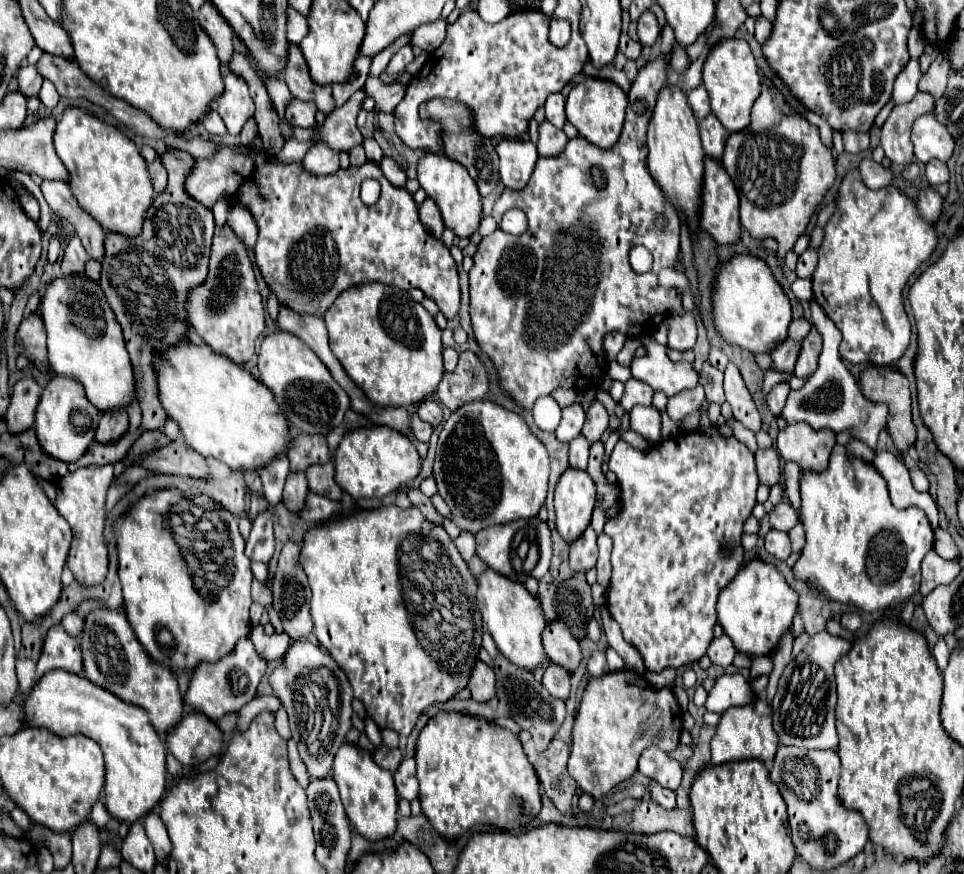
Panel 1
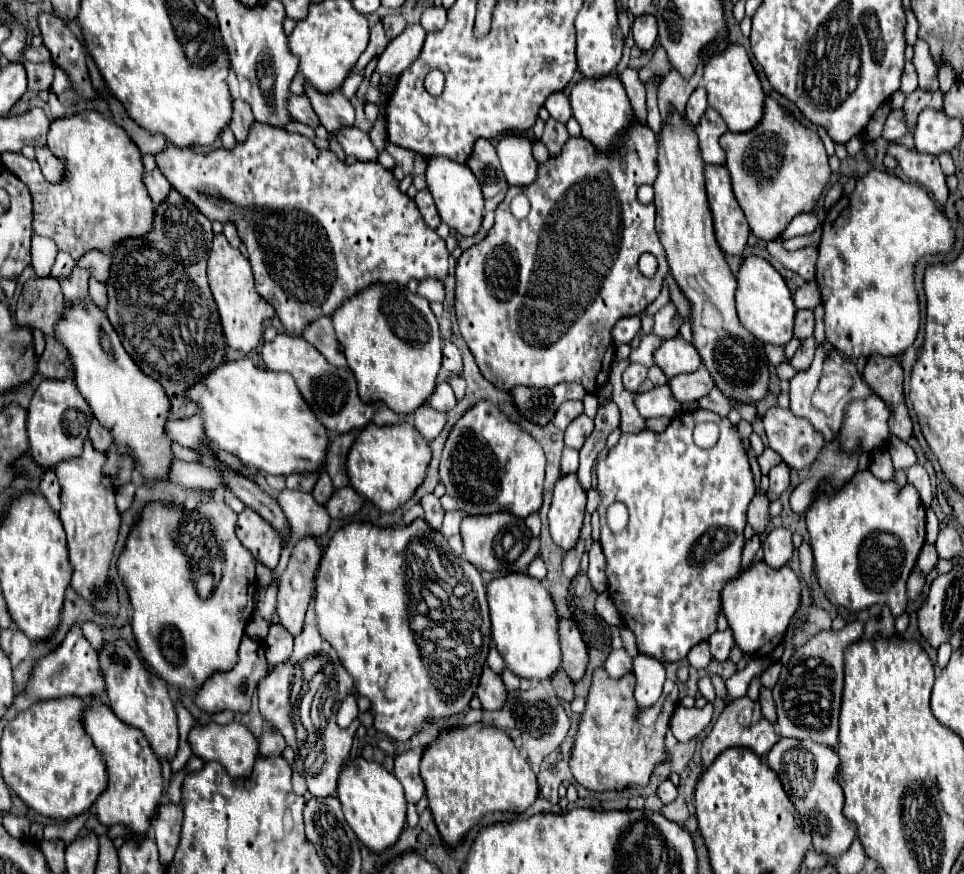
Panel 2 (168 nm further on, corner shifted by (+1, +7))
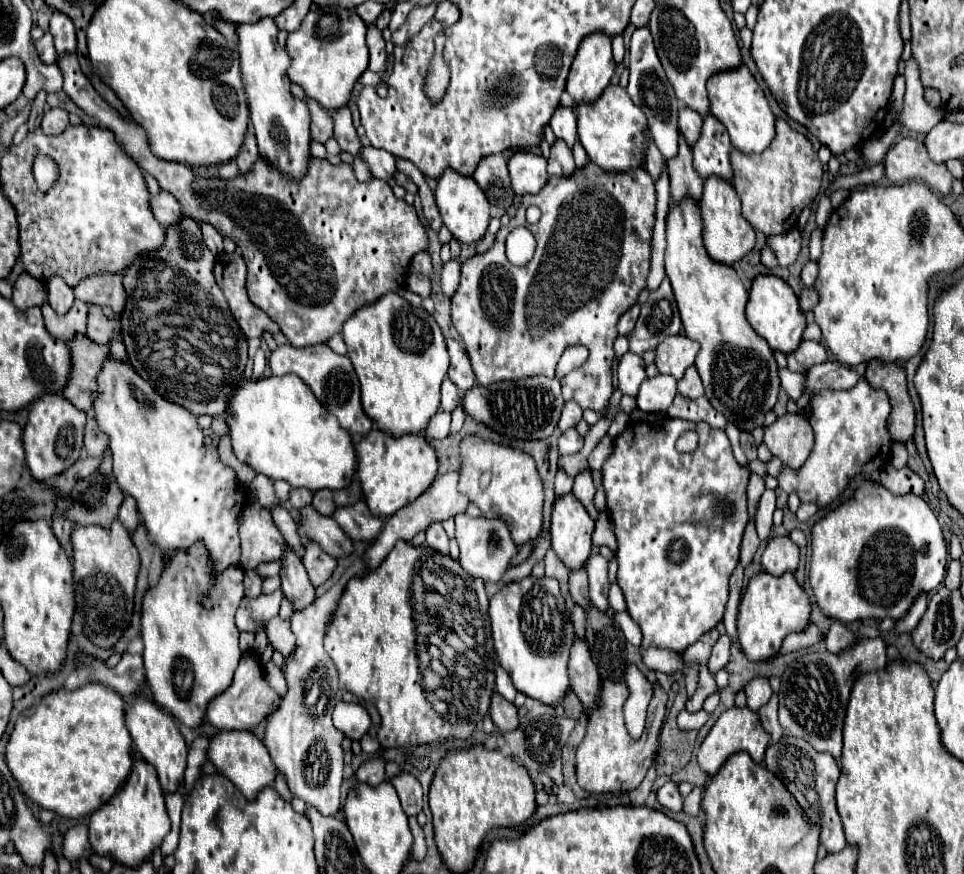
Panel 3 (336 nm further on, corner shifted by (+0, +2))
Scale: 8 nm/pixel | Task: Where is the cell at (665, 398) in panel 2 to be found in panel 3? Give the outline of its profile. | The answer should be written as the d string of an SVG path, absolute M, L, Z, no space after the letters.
M657 374L655 378L647 378L637 394L637 406L647 412L665 412L673 404L673 398L677 394L677 380L673 376Z

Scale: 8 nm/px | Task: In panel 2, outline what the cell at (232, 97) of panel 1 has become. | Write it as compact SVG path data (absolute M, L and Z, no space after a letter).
M240 97L234 99L234 117L232 117L232 123L230 123L230 129L236 137L238 143L246 141L248 137L248 131L250 127L254 125L254 115L252 115L252 109L248 107L248 103L244 103Z

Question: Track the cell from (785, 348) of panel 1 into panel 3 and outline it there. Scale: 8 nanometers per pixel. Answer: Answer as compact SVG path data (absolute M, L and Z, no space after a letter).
M805 288L803 292L801 292L801 296L799 296L799 306L801 306L801 312L803 314L807 314L811 308L815 308L817 306L817 292L813 290L813 288Z

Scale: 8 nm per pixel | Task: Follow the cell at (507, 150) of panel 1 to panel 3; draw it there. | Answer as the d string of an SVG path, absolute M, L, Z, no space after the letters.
M519 150L519 152L511 154L511 158L507 160L507 168L511 174L513 192L519 196L537 194L549 178L545 164L547 164L547 160L533 152Z

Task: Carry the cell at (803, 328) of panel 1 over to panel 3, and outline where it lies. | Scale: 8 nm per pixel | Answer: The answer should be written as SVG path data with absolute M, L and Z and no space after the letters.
M809 262L803 272L801 272L801 280L803 280L803 286L805 288L813 288L815 286L815 278L817 278L817 264L815 262Z

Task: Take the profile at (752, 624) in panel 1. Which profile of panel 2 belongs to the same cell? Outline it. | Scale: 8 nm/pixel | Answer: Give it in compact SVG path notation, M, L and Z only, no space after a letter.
M764 561L754 563L722 591L722 609L734 631L734 641L750 657L768 657L784 641L784 633L798 605L800 581L788 565L774 571Z

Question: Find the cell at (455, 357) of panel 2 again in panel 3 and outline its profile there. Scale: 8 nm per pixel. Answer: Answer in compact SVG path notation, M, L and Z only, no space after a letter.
M447 340L447 350L449 350L449 356L451 356L451 366L449 366L449 380L459 388L461 394L469 392L469 388L475 386L475 376L473 376L473 370L471 370L471 362L469 362L469 356L465 354L465 350L459 346L457 340Z

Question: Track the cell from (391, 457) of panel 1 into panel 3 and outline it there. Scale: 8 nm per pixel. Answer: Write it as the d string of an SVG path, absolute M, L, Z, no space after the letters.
M373 428L357 444L357 476L361 480L365 502L379 518L393 516L397 510L419 498L435 480L437 456L433 446L421 434L393 436L379 428Z

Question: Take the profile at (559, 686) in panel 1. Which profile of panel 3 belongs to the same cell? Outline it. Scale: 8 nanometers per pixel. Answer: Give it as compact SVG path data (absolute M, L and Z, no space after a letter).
M569 690L567 694L565 694L565 700L561 702L563 704L563 708L565 708L565 714L569 716L569 718L579 718L579 714L581 714L581 710L583 710L583 704L581 704L581 700L577 698L577 694L573 692L573 690Z

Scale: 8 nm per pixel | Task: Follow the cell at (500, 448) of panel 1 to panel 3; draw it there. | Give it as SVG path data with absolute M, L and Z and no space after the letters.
M471 434L465 436L459 444L459 460L461 466L457 490L465 492L465 496L469 496L469 500L481 510L483 516L505 520L517 546L535 540L541 532L543 520L543 482L539 478L533 456L523 450L501 446Z

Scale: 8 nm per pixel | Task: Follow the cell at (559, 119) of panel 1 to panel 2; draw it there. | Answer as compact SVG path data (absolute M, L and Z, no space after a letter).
M552 93L548 99L546 99L546 105L544 105L550 113L552 119L560 121L560 123L566 123L570 117L572 117L572 109L570 109L570 101L564 93Z

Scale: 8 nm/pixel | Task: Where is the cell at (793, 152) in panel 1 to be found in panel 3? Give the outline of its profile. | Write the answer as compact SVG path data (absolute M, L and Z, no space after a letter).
M785 120L775 122L775 138L767 150L761 154L739 152L733 148L731 166L733 166L733 186L743 204L745 220L765 236L775 236L797 228L799 214L809 208L821 188L823 164L817 158L813 144L793 130Z

